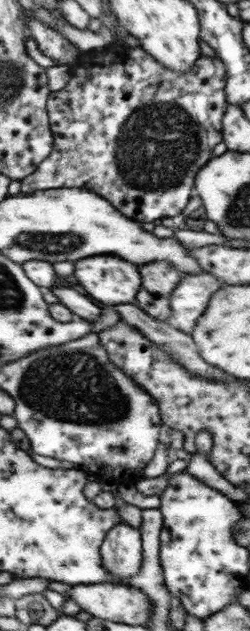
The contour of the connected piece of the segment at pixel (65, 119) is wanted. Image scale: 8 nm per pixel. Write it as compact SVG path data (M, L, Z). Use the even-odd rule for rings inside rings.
M112 43L109 47L102 50L92 50L90 52L83 52L79 55L77 63L85 65L85 61L97 61L98 57L105 57L105 53L127 53L127 57L113 61L111 65L93 65L91 71L87 71L87 67L81 67L74 72L73 79L69 85L58 92L52 92L52 96L48 105L50 109L50 118L52 121L52 130L56 134L56 149L51 157L48 157L40 168L33 173L32 176L26 177L21 181L22 193L35 193L42 189L61 189L61 188L85 188L93 193L101 194L103 197L109 198L116 206L125 213L126 216L134 218L142 223L149 221L157 221L159 218L171 216L178 220L181 213L189 207L191 199L197 193L197 175L199 172L216 157L213 154L215 147L221 145L225 141L224 119L230 106L228 96L228 66L217 55L214 58L203 56L194 69L189 71L175 71L169 69L167 65L163 65L153 54L149 54L142 47L133 48L129 51L129 46L124 43Z

